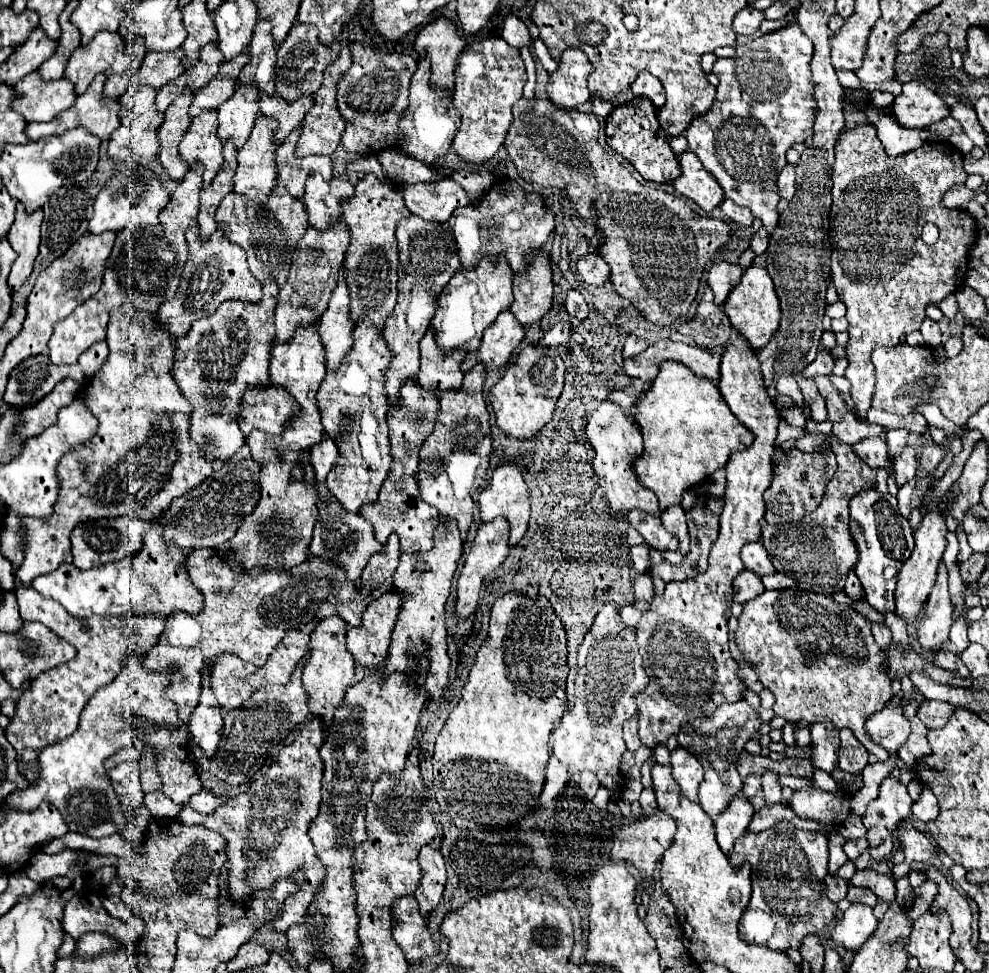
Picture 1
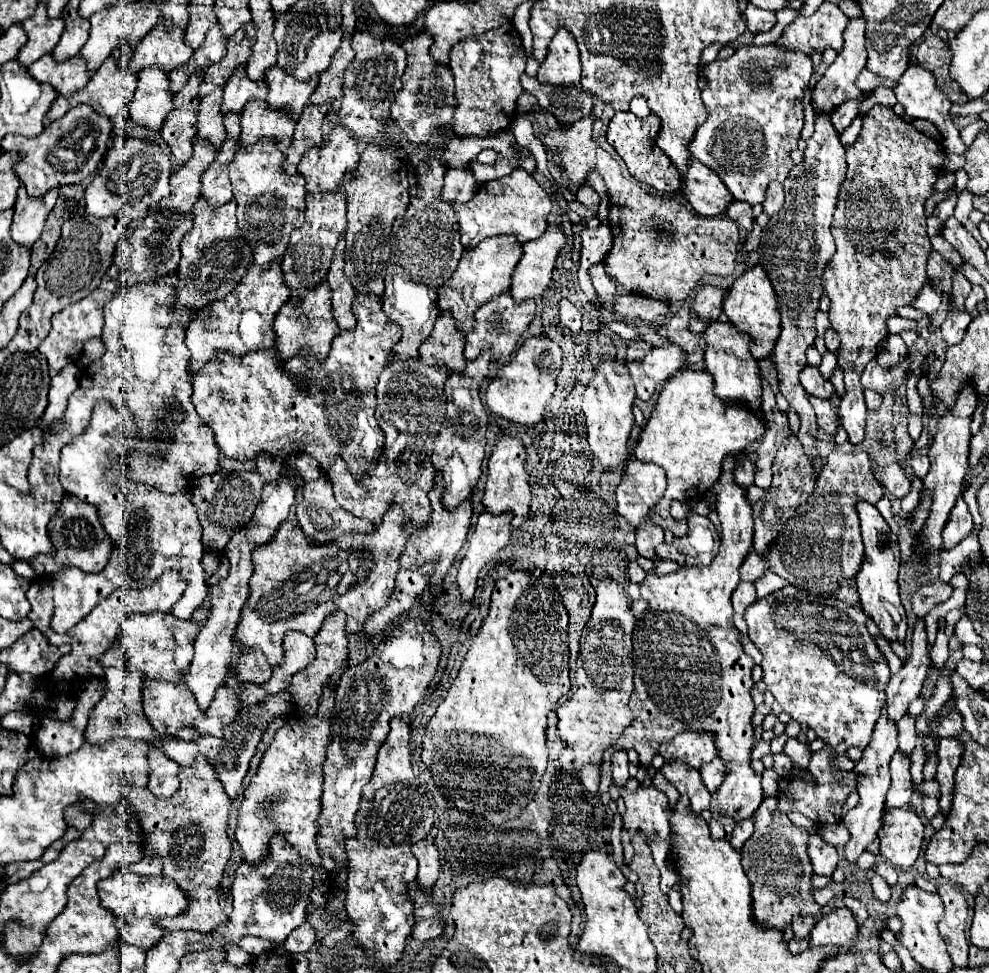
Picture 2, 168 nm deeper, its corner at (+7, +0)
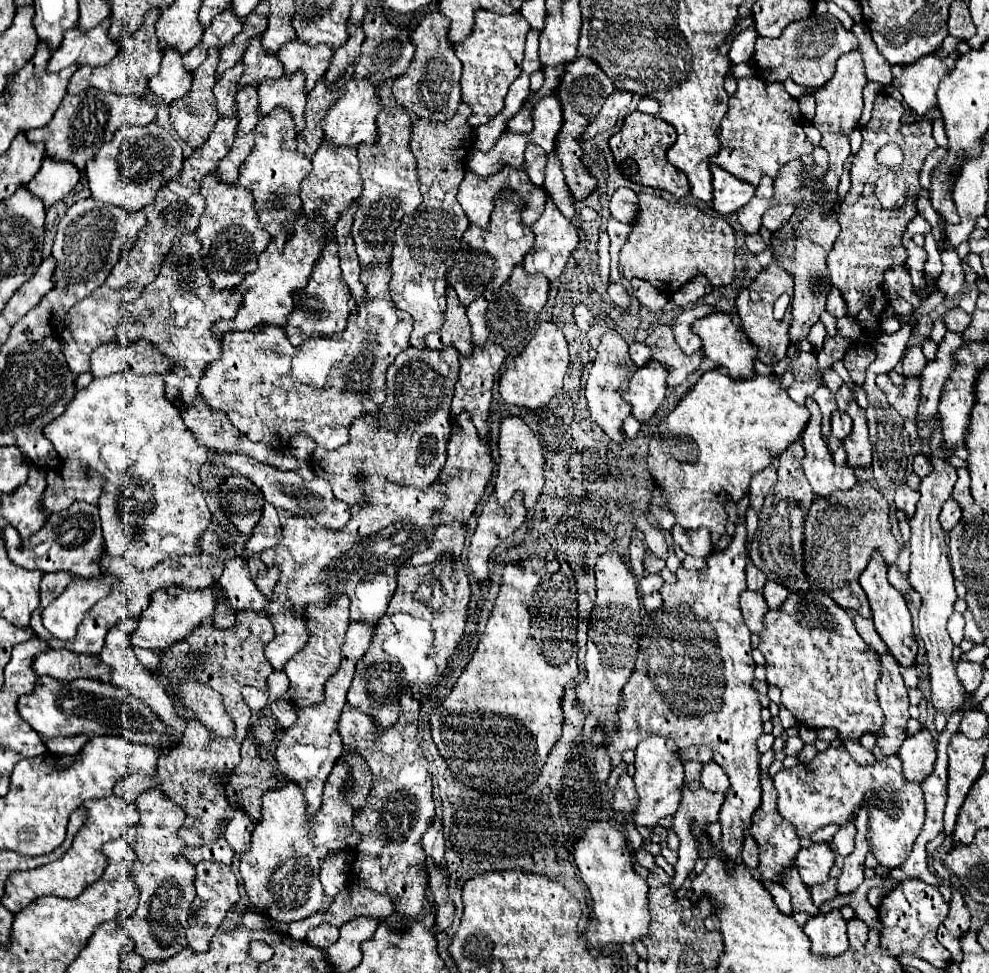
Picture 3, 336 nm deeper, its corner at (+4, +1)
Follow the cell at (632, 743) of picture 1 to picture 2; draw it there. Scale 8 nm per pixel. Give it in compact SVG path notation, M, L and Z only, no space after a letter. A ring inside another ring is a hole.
M618 750L612 756L612 784L614 786L626 786L630 774L628 774L628 756L626 750Z

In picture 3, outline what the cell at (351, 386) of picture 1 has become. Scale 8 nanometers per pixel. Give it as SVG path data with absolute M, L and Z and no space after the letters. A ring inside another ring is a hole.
M373 265L371 269L363 269L361 273L361 283L365 285L365 305L359 307L359 309L353 309L351 315L349 315L349 323L345 327L345 331L341 335L333 335L333 337L309 337L305 343L301 343L299 347L293 347L285 335L285 329L283 327L275 327L275 325L265 325L263 329L255 329L255 331L231 331L231 333L225 333L223 335L223 341L221 341L221 357L215 359L213 363L207 365L207 369L203 371L201 375L201 383L199 383L199 395L205 399L205 403L213 409L219 409L219 411L225 411L231 425L235 429L239 429L239 433L243 433L247 439L251 441L261 441L265 443L267 447L275 449L275 451L285 451L289 449L289 441L293 435L299 435L299 433L305 433L309 435L317 445L321 447L327 447L327 449L337 449L339 445L345 445L345 441L349 439L349 425L363 417L363 415L371 415L375 417L385 401L385 371L387 367L391 365L391 361L395 361L395 357L409 347L409 335L411 335L411 329L413 329L413 321L411 317L407 317L407 313L399 313L399 309L395 309L393 301L391 301L391 295L389 295L389 279L391 279L391 271L389 271L389 265Z

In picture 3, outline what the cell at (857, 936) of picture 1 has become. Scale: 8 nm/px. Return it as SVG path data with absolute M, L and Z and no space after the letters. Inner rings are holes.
M839 909L825 913L819 913L815 917L811 917L805 923L805 935L811 939L811 951L817 955L839 955L845 949L849 949L849 939L847 939L847 921L843 919L843 915L839 913Z

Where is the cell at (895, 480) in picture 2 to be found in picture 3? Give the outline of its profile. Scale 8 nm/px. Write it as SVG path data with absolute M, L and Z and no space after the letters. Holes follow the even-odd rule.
M903 483L903 485L899 485L895 489L895 507L901 509L901 511L905 511L907 517L911 517L915 513L917 501L919 501L919 493L913 491L907 483Z

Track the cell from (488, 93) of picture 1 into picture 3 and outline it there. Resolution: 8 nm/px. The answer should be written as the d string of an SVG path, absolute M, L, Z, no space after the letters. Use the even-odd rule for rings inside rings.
M477 11L477 21L473 27L473 33L459 41L455 45L455 55L463 63L463 75L461 75L461 97L463 103L471 107L471 117L467 123L475 129L483 123L489 123L503 111L503 101L509 91L509 85L519 77L521 63L523 63L523 51L525 51L525 37L529 31L529 23L523 19L523 15L495 15L491 11Z

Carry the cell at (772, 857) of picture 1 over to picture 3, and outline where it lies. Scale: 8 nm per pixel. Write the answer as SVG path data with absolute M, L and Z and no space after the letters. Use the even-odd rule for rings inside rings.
M761 773L761 787L763 787L763 801L761 801L761 807L753 813L753 825L751 825L749 833L753 835L753 839L759 845L757 871L767 881L779 881L779 875L785 875L795 865L795 857L797 857L801 845L799 845L799 835L797 835L795 827L789 821L785 821L777 809L777 793L775 793L773 781L767 773Z

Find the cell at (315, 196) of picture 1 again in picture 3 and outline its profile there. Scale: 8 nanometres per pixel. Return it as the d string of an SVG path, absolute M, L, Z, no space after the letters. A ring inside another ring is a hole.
M351 79L339 101L329 109L323 121L323 141L331 147L359 147L361 143L375 141L375 117L379 113L379 99L375 87L367 81Z

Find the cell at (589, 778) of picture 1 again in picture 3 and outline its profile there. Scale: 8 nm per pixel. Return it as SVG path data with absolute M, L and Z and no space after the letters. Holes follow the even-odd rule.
M597 749L595 753L595 771L598 780L601 783L607 783L609 773L611 773L611 761L607 755L607 749Z

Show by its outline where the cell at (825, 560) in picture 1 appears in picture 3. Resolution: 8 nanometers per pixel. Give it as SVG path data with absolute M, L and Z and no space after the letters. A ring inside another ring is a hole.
M867 481L855 485L855 507L849 509L841 503L831 503L827 497L815 497L807 517L803 535L803 571L807 583L821 593L827 593L835 603L853 609L863 617L871 617L867 597L859 585L859 575L865 571L871 553L879 549L889 565L895 563L899 543L891 531L891 507L883 493Z

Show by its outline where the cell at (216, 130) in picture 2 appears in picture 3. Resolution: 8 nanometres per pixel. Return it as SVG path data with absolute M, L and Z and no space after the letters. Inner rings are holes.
M239 61L235 67L227 69L213 87L213 95L217 101L215 107L221 117L235 117L235 95L237 95L237 83L239 83L241 71L243 71L243 65Z

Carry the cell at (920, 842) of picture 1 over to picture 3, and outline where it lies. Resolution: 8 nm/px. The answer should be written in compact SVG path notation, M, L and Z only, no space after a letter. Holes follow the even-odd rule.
M829 747L817 757L801 765L797 763L791 769L781 769L773 777L775 789L779 793L777 809L779 813L797 829L799 837L811 837L817 827L835 823L845 825L853 813L857 813L863 795L869 797L869 845L877 861L889 869L901 867L909 857L913 843L925 821L925 801L919 785L903 779L901 761L897 755L885 757L881 763L867 767L857 765L847 749Z

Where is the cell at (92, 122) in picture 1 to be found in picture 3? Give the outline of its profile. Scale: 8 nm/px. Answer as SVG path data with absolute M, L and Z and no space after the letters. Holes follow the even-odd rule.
M149 11L143 17L141 29L119 41L121 47L119 47L117 55L111 59L111 63L107 63L107 67L77 69L75 75L69 81L67 93L77 95L77 93L81 93L89 87L95 87L95 89L105 91L105 93L117 93L117 95L131 93L135 97L143 97L147 93L149 77L159 73L159 63L161 63L161 55L163 55L163 53L159 53L159 49L155 49L155 45L159 43L159 41L155 41L155 21L157 21L157 17L159 17L159 11Z

